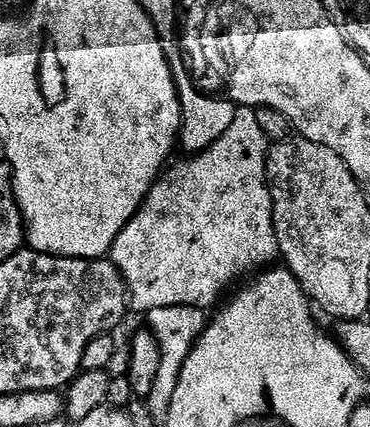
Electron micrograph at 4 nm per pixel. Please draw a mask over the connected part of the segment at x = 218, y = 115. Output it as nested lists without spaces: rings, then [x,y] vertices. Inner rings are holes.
[[[152,22],[156,28],[157,37],[163,48],[164,56],[172,69],[173,82],[177,87],[178,98],[181,101],[182,124],[179,131],[179,142],[185,146],[186,153],[198,154],[208,149],[219,138],[224,137],[227,130],[236,121],[236,105],[228,100],[222,102],[219,98],[202,94],[197,87],[196,81],[191,80],[191,74],[187,66],[187,60],[183,53],[184,47],[178,36],[179,24],[170,22]]]

